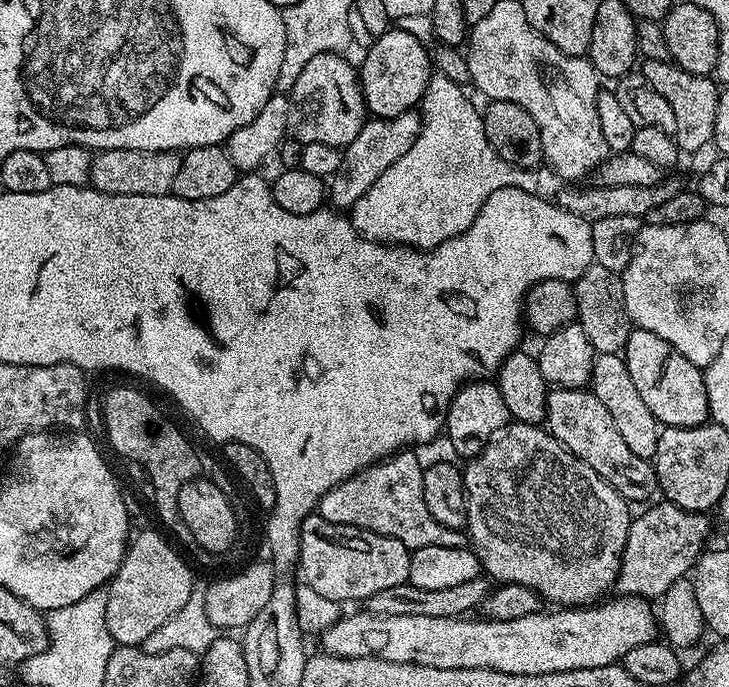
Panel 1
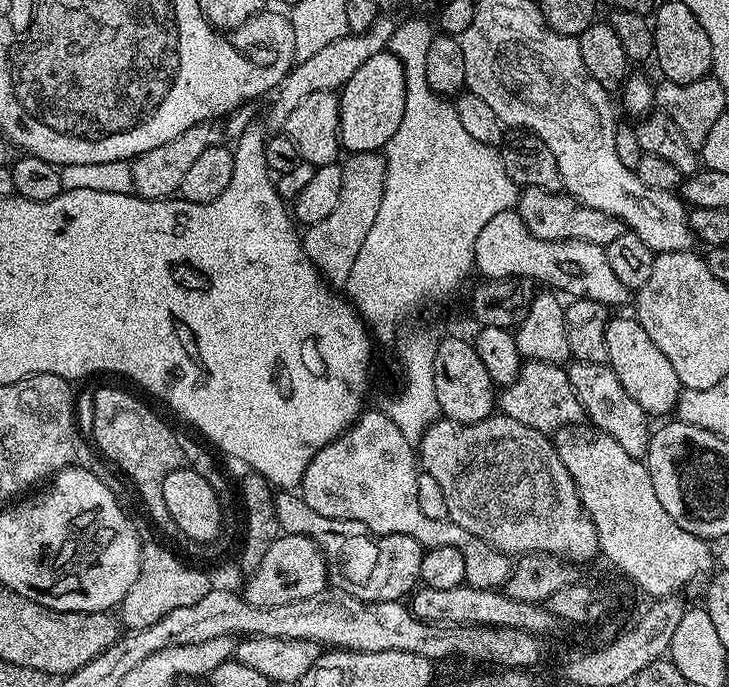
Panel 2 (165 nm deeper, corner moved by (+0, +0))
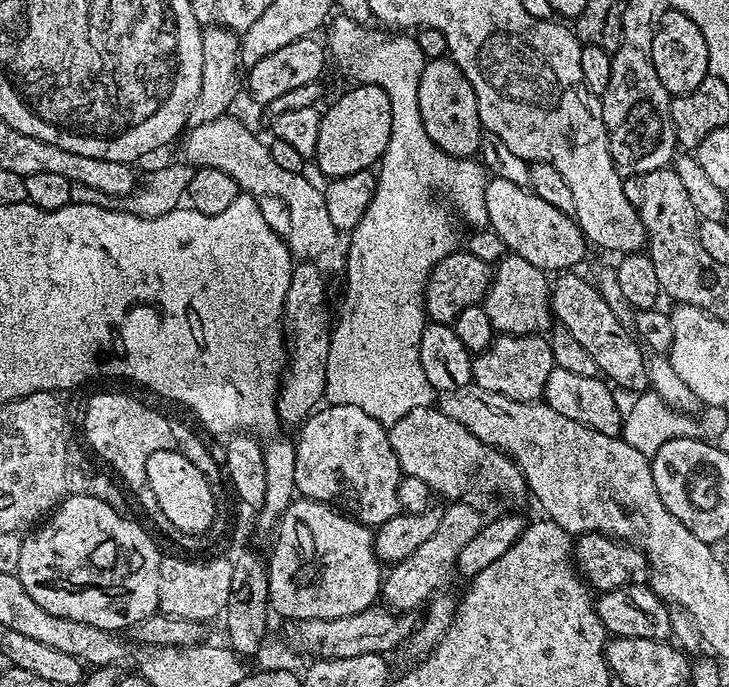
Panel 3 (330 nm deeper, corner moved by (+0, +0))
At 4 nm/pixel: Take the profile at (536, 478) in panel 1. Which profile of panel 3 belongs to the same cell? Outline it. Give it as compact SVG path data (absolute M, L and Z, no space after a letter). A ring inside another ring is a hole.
M429 406L410 410L398 422L394 422L388 428L390 446L400 463L400 471L405 476L422 478L426 486L432 489L433 493L445 496L445 501L460 502L465 498L476 498L472 496L509 496L512 500L520 500L526 496L526 483L524 475L520 472L520 467L511 456L505 456L498 448L492 448L486 442L474 438L462 422L454 422L439 407Z

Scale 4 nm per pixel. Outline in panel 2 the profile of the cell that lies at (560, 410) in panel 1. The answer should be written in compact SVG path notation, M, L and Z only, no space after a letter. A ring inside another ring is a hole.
M537 360L521 363L518 378L499 393L498 408L503 415L514 418L514 422L545 434L555 434L585 419L584 407L576 397L574 386L570 386L567 367Z

